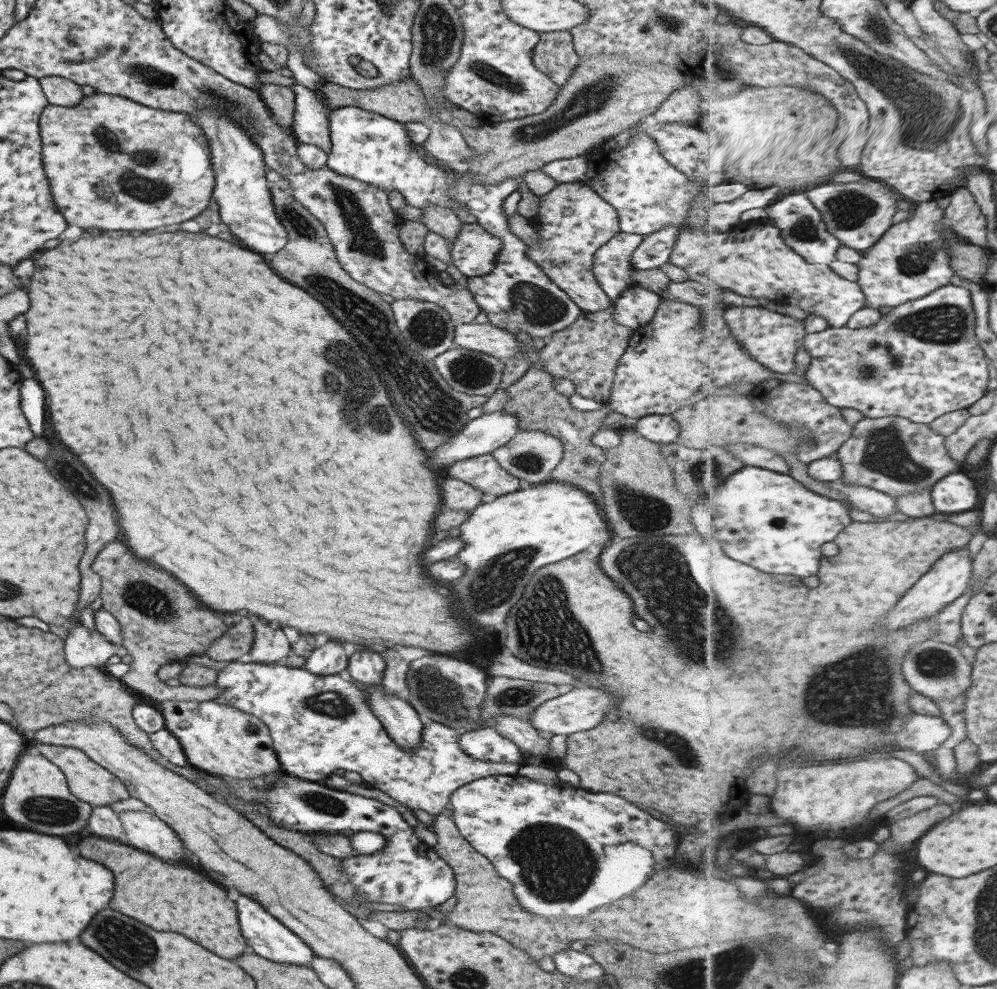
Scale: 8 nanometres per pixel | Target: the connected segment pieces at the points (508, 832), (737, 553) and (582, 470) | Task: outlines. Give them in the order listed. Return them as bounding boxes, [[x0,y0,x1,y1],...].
[[449,774,679,919],[692,466,854,578],[501,367,613,501]]

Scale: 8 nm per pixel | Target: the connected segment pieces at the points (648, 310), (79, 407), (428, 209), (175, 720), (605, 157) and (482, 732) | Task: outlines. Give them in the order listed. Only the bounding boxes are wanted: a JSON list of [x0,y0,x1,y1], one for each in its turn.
[[612,285,661,329],[24,232,474,652],[421,204,463,245],[159,700,283,785],[580,122,751,237],[458,727,523,763]]

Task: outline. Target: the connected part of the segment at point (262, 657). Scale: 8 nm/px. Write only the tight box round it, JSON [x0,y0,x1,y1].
[242,620,290,664]

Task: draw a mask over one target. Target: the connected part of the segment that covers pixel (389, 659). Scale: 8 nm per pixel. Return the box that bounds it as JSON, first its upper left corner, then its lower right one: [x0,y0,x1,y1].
[381,648,409,700]

